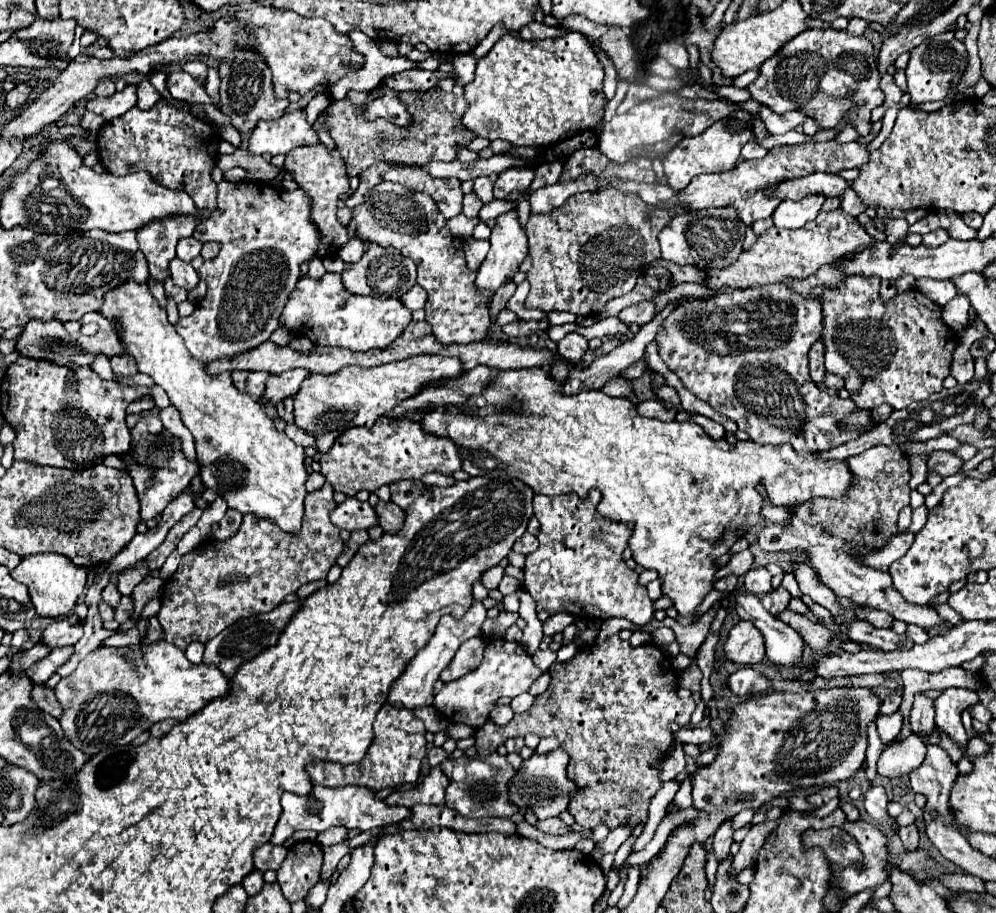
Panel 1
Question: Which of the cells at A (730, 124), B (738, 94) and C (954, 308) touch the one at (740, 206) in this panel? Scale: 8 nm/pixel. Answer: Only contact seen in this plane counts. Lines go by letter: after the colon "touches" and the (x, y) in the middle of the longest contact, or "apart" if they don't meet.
A: touches (704, 173)
B: apart
C: apart

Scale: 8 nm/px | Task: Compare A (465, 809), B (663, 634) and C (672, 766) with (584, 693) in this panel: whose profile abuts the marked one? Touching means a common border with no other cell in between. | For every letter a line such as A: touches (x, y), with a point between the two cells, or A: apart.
A: touches (486, 754)
B: touches (656, 645)
C: touches (663, 762)

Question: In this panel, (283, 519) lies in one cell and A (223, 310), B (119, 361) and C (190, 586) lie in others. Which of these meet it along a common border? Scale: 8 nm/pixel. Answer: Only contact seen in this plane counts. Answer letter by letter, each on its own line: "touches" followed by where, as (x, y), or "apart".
A: touches (187, 348)
B: touches (133, 357)
C: touches (276, 524)

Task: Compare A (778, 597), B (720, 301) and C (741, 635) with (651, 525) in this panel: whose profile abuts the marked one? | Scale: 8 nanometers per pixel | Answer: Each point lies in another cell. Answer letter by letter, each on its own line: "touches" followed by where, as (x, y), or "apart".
A: apart
B: touches (784, 443)
C: apart

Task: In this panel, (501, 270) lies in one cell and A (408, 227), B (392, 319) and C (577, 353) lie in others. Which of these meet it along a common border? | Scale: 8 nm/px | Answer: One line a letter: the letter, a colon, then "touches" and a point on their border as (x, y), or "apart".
A: touches (476, 285)
B: apart
C: apart

